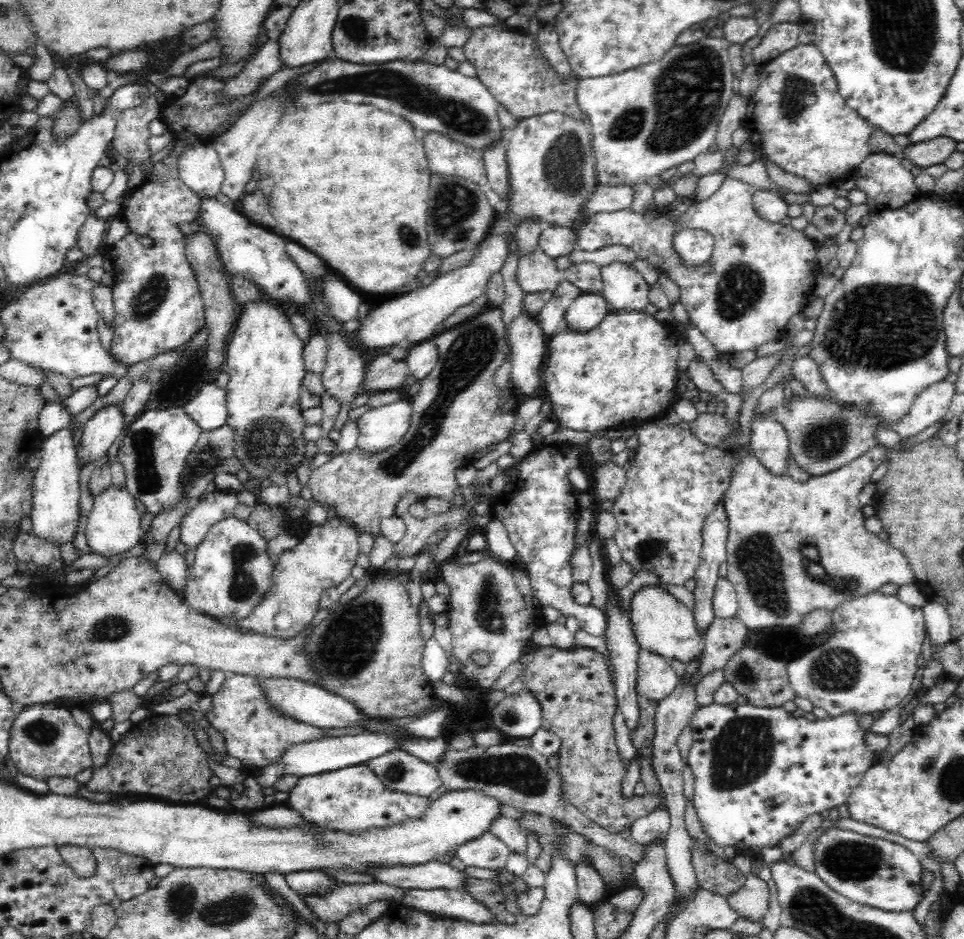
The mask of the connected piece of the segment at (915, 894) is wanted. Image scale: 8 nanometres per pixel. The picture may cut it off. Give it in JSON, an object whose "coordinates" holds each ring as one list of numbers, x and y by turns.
{"coordinates":[[829,828,814,844,815,874,852,902,885,912,913,911,923,898,920,887,923,868,906,847,850,830]]}

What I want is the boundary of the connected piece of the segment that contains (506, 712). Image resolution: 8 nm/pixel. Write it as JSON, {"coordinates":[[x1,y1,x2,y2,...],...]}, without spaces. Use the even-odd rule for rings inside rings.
{"coordinates":[[526,690,517,695,506,695,497,705,492,705,492,720,496,729,508,739,530,739,541,727,540,703]]}

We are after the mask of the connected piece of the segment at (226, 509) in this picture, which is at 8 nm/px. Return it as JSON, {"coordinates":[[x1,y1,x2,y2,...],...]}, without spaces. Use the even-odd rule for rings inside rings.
{"coordinates":[[215,490,210,493,206,499,188,509,179,525,179,540,186,546,197,547,214,524,234,515,238,503,237,491]]}

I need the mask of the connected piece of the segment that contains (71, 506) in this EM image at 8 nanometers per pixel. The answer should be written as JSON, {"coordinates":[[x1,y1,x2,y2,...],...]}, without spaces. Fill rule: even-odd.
{"coordinates":[[70,426,52,432,41,444,41,462,34,471,32,483,32,533,56,546,69,542,76,535,79,526,80,483,78,462,79,449,73,438]]}

